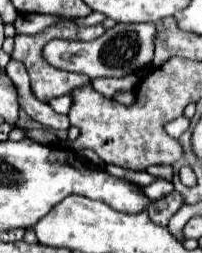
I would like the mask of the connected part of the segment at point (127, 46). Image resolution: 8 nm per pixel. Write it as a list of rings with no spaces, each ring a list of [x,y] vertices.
[[[136,23],[136,25],[116,25],[106,35],[102,35],[98,41],[52,40],[42,50],[43,57],[50,65],[56,65],[58,69],[84,73],[90,79],[98,77],[124,77],[130,73],[138,73],[144,67],[152,63],[154,55],[154,37],[156,37],[156,25],[154,23]]]

